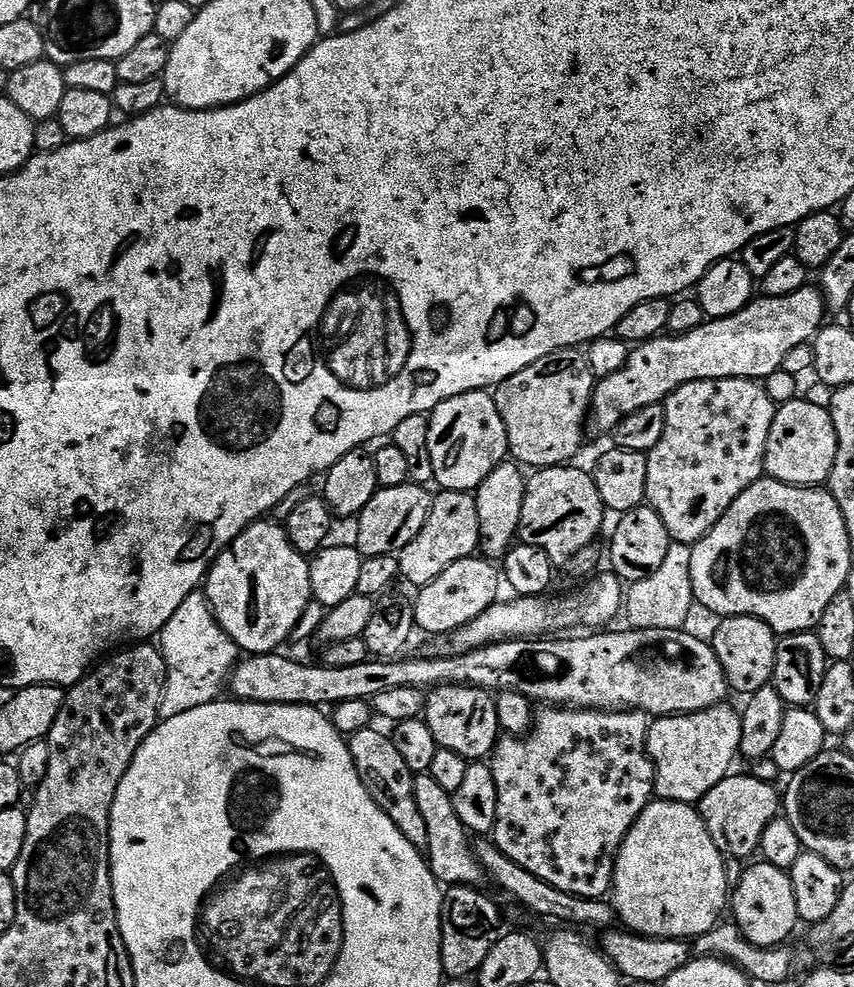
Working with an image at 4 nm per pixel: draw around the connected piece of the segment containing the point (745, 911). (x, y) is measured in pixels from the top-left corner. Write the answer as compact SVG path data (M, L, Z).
M757 862L749 863L742 874L742 882L730 896L730 916L740 927L742 934L759 948L781 947L792 936L800 920L798 906L794 902L792 877L785 869Z

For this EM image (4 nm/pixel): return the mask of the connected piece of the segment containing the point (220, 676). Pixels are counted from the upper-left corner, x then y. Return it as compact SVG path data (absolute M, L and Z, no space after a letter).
M200 590L191 592L186 598L186 602L182 602L182 606L178 606L174 618L170 618L170 622L166 622L166 626L160 631L158 637L158 647L163 652L164 661L168 667L168 681L160 707L160 715L166 720L174 718L178 714L186 714L186 710L194 710L198 706L206 706L210 702L221 699L223 692L220 691L223 688L225 691L232 670L242 656L240 645L232 641L230 634L226 634L226 630L222 630L222 626L216 621L216 616L208 604L207 595Z

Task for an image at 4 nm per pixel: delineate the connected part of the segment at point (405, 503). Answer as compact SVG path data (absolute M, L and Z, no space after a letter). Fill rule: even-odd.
M411 482L402 486L377 489L377 492L357 517L354 546L365 559L397 555L418 536L425 525L432 505L433 493L425 486Z

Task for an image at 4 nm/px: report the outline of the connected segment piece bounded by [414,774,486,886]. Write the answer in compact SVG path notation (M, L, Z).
M420 774L414 782L414 798L422 818L426 818L426 834L430 834L426 859L437 880L444 886L480 886L486 880L486 873L473 852L468 829L462 826L458 814L454 814L452 793L442 790L430 774Z

